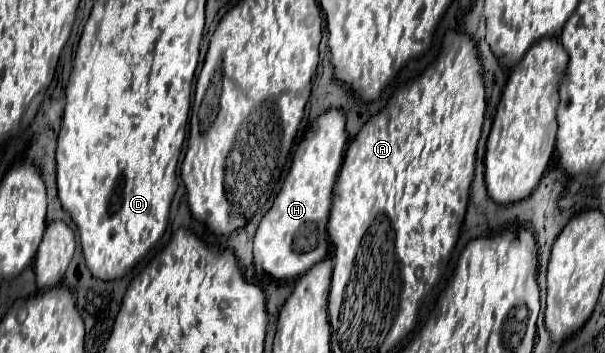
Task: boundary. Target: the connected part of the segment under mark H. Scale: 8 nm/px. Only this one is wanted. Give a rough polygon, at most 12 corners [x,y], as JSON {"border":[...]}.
{"border":[[329,109],[297,145],[261,219],[255,269],[299,279],[329,253],[347,145]]}

